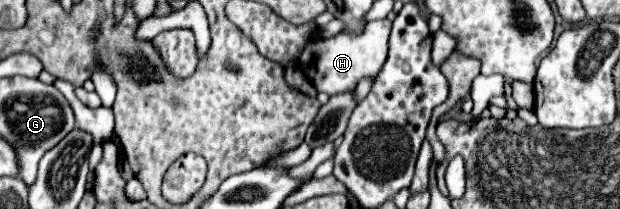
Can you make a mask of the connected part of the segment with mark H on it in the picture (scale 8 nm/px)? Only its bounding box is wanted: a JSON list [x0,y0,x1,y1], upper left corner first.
[308,18,392,94]

